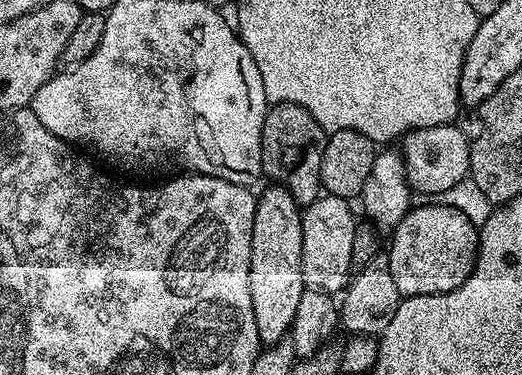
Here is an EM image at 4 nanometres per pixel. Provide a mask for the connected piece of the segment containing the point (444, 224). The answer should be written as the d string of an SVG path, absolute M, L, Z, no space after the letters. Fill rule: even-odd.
M424 202L424 207L412 206L411 212L393 229L395 240L389 250L389 269L393 273L393 281L397 284L400 296L409 295L444 295L457 289L468 279L475 268L475 261L479 258L479 231L461 213L452 207Z

